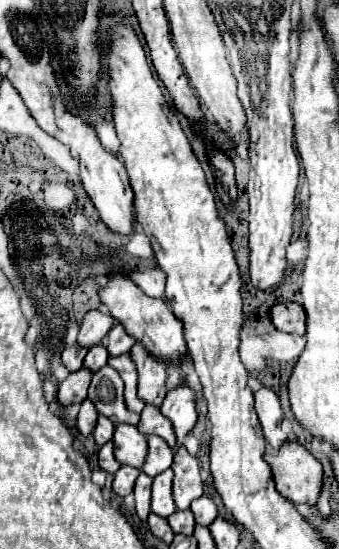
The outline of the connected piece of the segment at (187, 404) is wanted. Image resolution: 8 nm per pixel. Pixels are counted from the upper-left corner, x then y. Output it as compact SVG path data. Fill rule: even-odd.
M187 383L177 385L167 393L161 405L161 413L173 423L177 445L181 445L183 437L193 429L197 421L197 393Z

